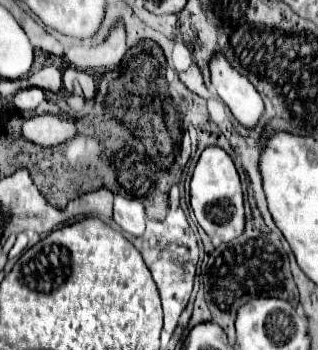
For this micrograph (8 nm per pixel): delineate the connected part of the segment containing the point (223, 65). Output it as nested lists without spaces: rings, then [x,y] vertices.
[[[221,51],[209,59],[209,69],[213,91],[225,101],[235,119],[245,127],[257,125],[263,115],[263,101],[255,85],[241,75]]]

